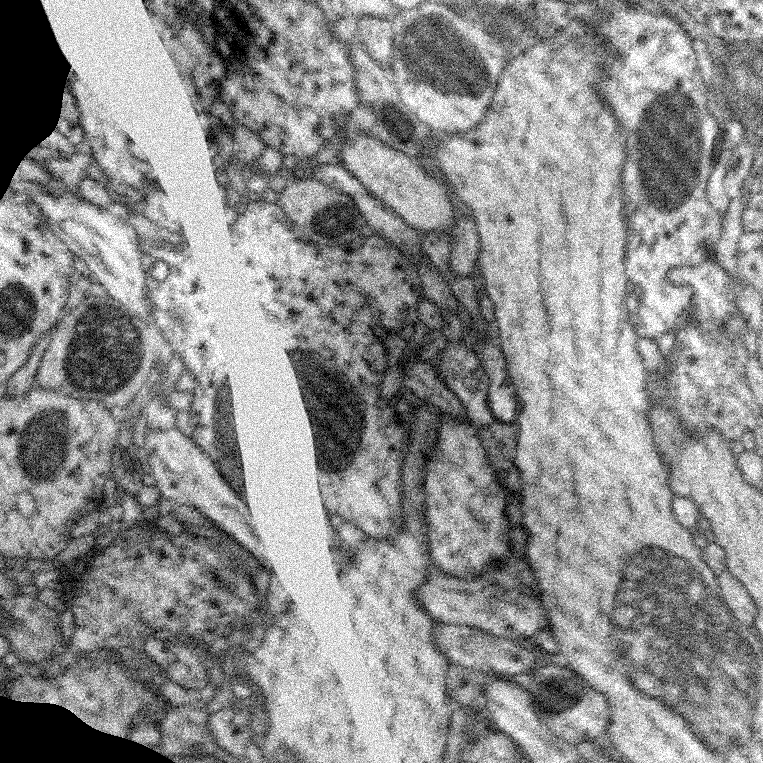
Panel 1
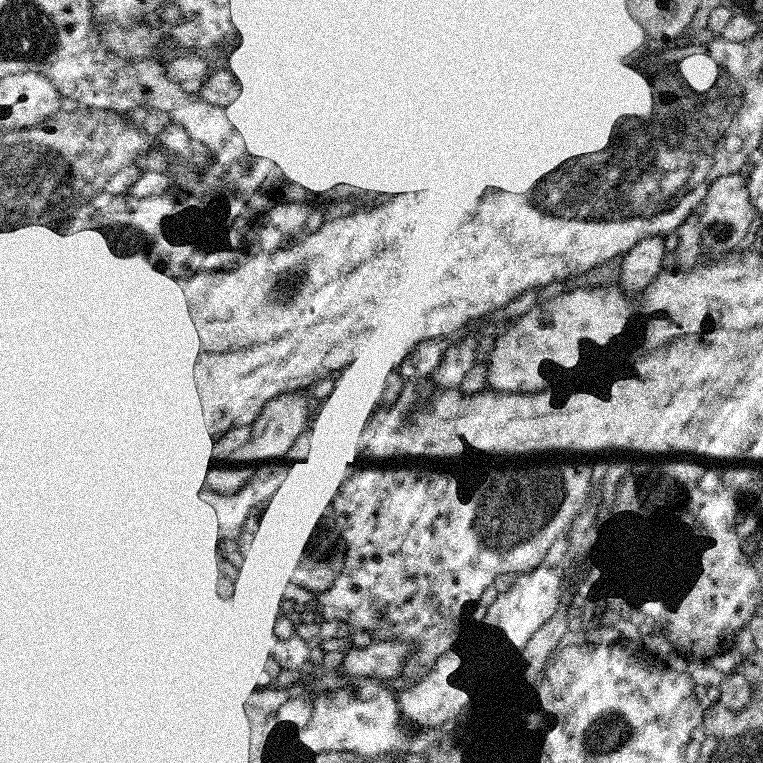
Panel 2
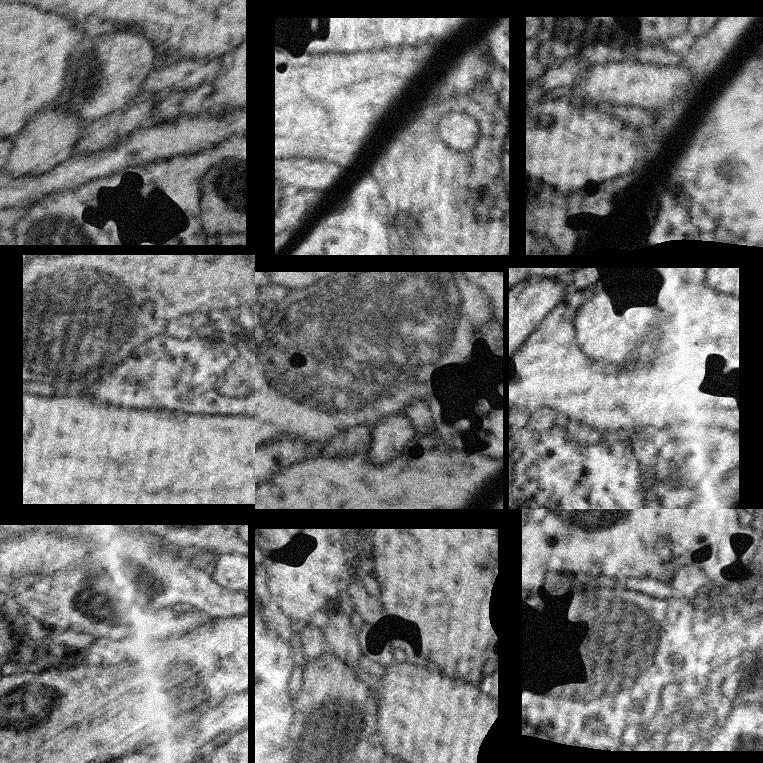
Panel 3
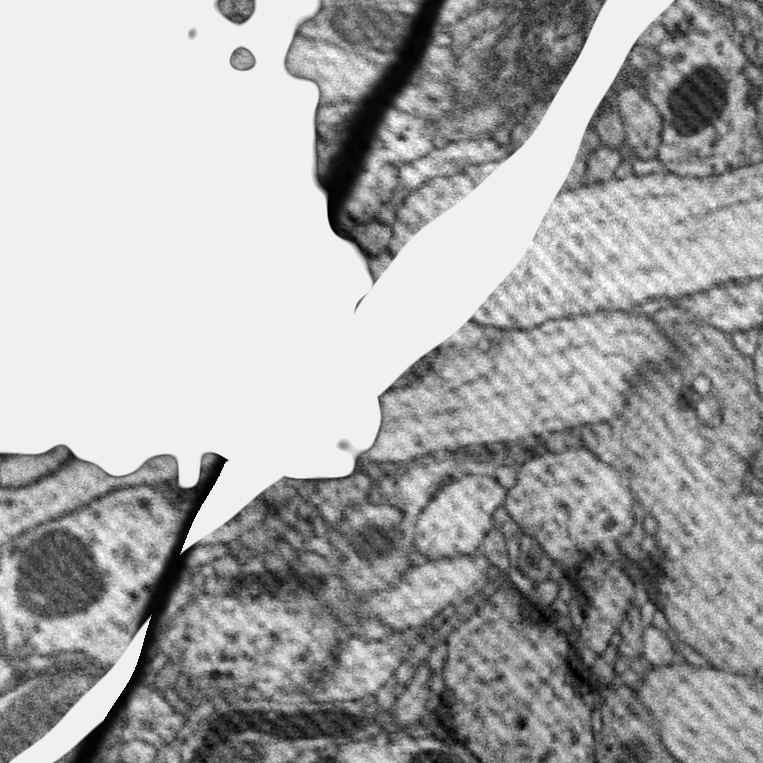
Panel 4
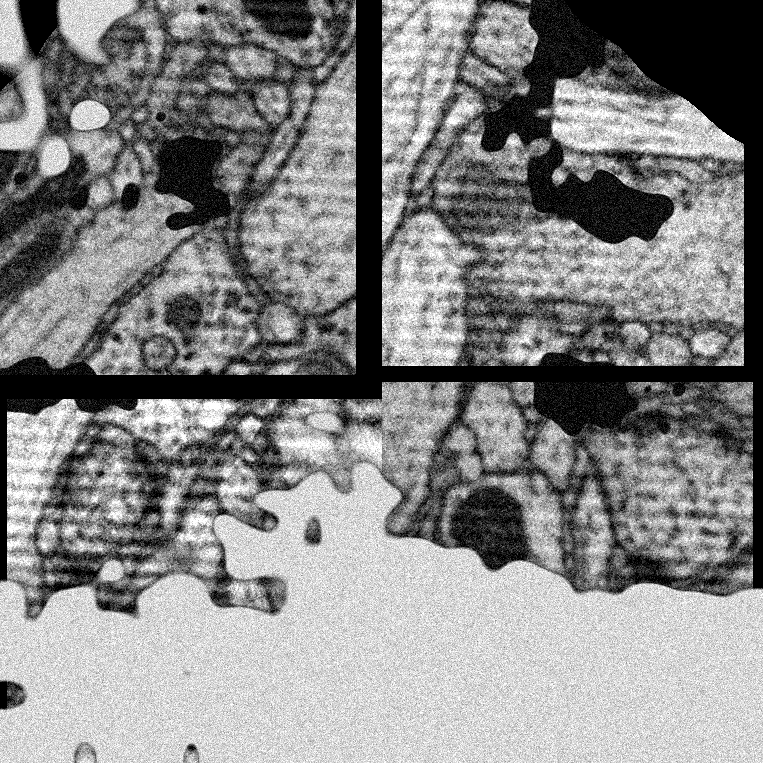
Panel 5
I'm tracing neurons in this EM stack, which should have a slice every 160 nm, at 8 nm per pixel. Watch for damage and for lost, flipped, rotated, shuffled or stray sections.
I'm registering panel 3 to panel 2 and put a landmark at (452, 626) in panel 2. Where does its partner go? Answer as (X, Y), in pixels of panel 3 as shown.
(652, 74)

